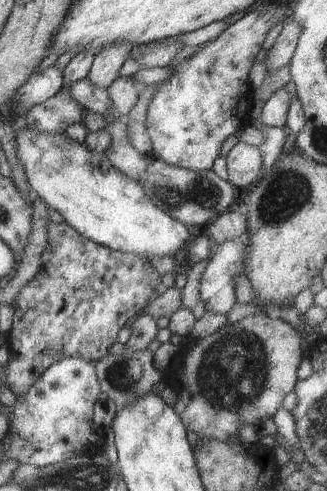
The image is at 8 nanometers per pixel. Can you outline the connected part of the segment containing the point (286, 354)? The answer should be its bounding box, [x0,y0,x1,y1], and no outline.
[167,312,305,442]

